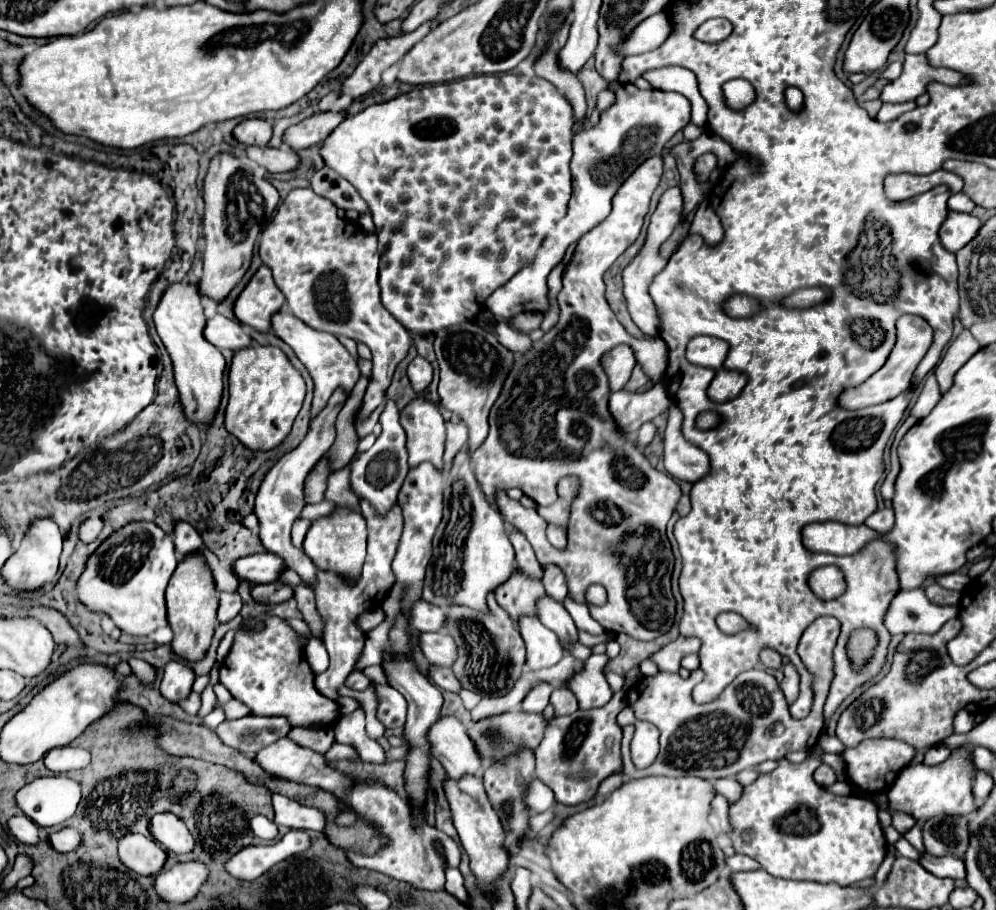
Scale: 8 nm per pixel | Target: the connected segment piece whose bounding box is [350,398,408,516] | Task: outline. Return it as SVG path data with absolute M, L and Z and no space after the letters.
M384 398L384 410L380 414L382 434L376 438L374 446L362 454L358 454L350 462L350 490L360 498L368 500L372 508L376 508L376 516L384 516L392 504L396 504L396 496L400 492L400 486L408 474L408 454L406 454L406 434L400 426L400 412L394 404L394 400Z

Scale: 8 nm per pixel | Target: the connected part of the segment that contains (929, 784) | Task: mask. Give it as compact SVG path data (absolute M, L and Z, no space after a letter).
M956 748L948 756L950 760L944 760L938 766L926 766L926 764L914 764L912 768L904 768L892 788L888 790L888 802L892 810L906 812L910 816L918 818L932 818L938 814L960 814L970 816L976 812L978 804L972 794L972 782L976 776L976 768L972 762L972 750L970 748Z

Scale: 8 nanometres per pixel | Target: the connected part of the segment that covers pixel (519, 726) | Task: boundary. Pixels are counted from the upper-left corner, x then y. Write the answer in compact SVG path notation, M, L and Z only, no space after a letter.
M518 710L518 712L506 712L500 716L492 716L492 718L486 718L480 722L472 722L468 728L468 734L474 740L476 750L480 752L484 764L490 764L492 760L512 754L520 744L524 744L528 748L536 748L544 736L544 728L546 728L546 722L544 722L542 714L528 714L528 712Z

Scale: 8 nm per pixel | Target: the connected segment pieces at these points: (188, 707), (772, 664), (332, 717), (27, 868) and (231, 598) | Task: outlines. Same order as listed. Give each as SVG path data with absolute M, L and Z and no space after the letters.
M192 692L186 700L180 702L180 706L182 706L188 714L194 714L194 716L196 716L198 710L200 710L200 694L194 694L194 692Z
M764 648L762 652L760 652L760 662L766 666L766 668L780 668L782 666L782 656L776 652L776 650L772 650L772 648Z
M262 614L262 616L256 616L254 620L262 624L262 630L256 630L252 624L236 630L234 644L220 668L220 682L228 688L232 698L246 704L250 708L250 714L254 716L284 716L288 724L292 724L292 728L310 728L310 730L332 728L332 724L340 716L340 706L334 700L328 700L326 696L322 696L314 688L314 672L304 658L300 634L286 620L278 616Z
M20 852L20 854L16 856L16 862L14 862L12 872L10 872L10 874L4 878L4 882L2 882L2 890L12 888L20 878L28 876L30 872L32 872L32 858L28 858L24 852Z
M220 592L218 594L218 622L224 624L224 622L230 622L242 608L242 600L238 596L238 592L234 594L228 594L228 592Z

